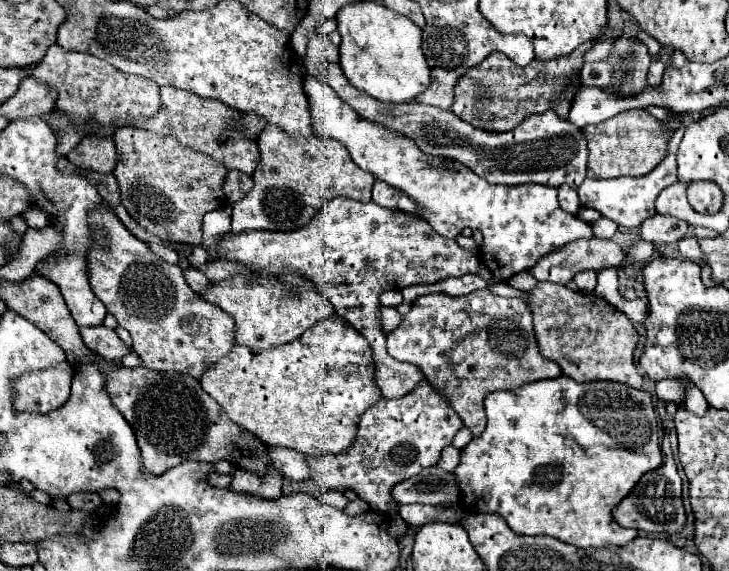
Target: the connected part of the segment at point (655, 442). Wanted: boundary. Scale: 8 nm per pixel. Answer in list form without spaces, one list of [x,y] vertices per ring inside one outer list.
[[[559,376],[551,380],[537,380],[531,384],[521,386],[519,390],[509,390],[509,392],[493,392],[489,398],[485,398],[485,410],[487,410],[487,428],[485,432],[471,440],[463,450],[461,450],[461,462],[455,468],[455,478],[457,486],[461,486],[461,502],[465,508],[471,508],[473,512],[483,512],[483,514],[499,514],[513,532],[525,534],[525,536],[537,536],[537,534],[547,534],[553,538],[559,538],[561,542],[579,546],[579,548],[599,548],[599,546],[625,546],[637,536],[637,530],[633,528],[623,528],[615,522],[613,518],[613,506],[625,498],[633,490],[633,486],[639,482],[639,478],[661,466],[661,448],[659,448],[659,436],[657,436],[657,418],[655,410],[651,404],[651,396],[645,390],[635,390],[625,384],[615,384],[615,382],[575,382],[569,376]]]

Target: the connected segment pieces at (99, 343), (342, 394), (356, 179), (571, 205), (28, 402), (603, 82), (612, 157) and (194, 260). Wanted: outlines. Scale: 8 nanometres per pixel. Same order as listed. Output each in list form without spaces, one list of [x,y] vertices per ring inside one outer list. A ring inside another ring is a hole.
[[[93,326],[93,328],[81,328],[79,330],[83,336],[83,342],[87,344],[87,348],[107,360],[115,360],[119,362],[125,354],[129,354],[131,350],[119,340],[119,336],[115,334],[115,330],[109,330],[105,326]]]
[[[329,316],[305,330],[301,338],[279,348],[257,350],[235,344],[225,358],[203,374],[201,386],[233,422],[253,432],[265,444],[293,448],[301,454],[313,456],[323,452],[339,454],[353,446],[359,416],[381,398],[381,390],[373,376],[373,352],[369,342],[343,318]]]
[[[267,126],[259,138],[261,152],[261,168],[253,174],[253,190],[239,202],[233,204],[233,222],[231,232],[245,230],[297,230],[303,228],[327,202],[335,196],[347,196],[359,202],[371,200],[371,186],[375,182],[373,174],[361,170],[349,156],[347,148],[333,138],[289,138],[277,126]]]
[[[559,186],[559,206],[569,214],[577,214],[581,208],[577,190],[573,190],[571,186]]]
[[[61,362],[55,368],[29,372],[15,382],[15,408],[23,412],[47,414],[63,406],[69,398],[73,366]]]
[[[593,62],[585,64],[581,68],[581,84],[583,86],[597,86],[597,88],[607,88],[611,82],[611,66],[609,62]]]
[[[645,110],[621,112],[597,126],[585,126],[583,132],[589,146],[587,178],[595,180],[649,174],[665,158],[667,142],[671,138],[671,132],[667,130],[665,122],[653,118]]]
[[[193,246],[193,250],[191,250],[191,258],[189,258],[191,266],[199,268],[199,266],[205,264],[207,260],[209,260],[209,252],[207,252],[203,246]]]

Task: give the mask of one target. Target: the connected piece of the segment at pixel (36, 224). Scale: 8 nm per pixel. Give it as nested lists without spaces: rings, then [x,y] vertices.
[[[35,206],[25,210],[23,218],[25,218],[27,226],[31,226],[31,228],[45,228],[45,226],[49,226],[49,216],[43,210],[37,210]]]

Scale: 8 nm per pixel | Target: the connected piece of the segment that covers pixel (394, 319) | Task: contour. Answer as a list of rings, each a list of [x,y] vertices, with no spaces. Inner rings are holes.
[[[379,308],[379,320],[381,320],[381,330],[385,330],[385,334],[389,334],[401,320],[403,316],[397,312],[397,308]]]

